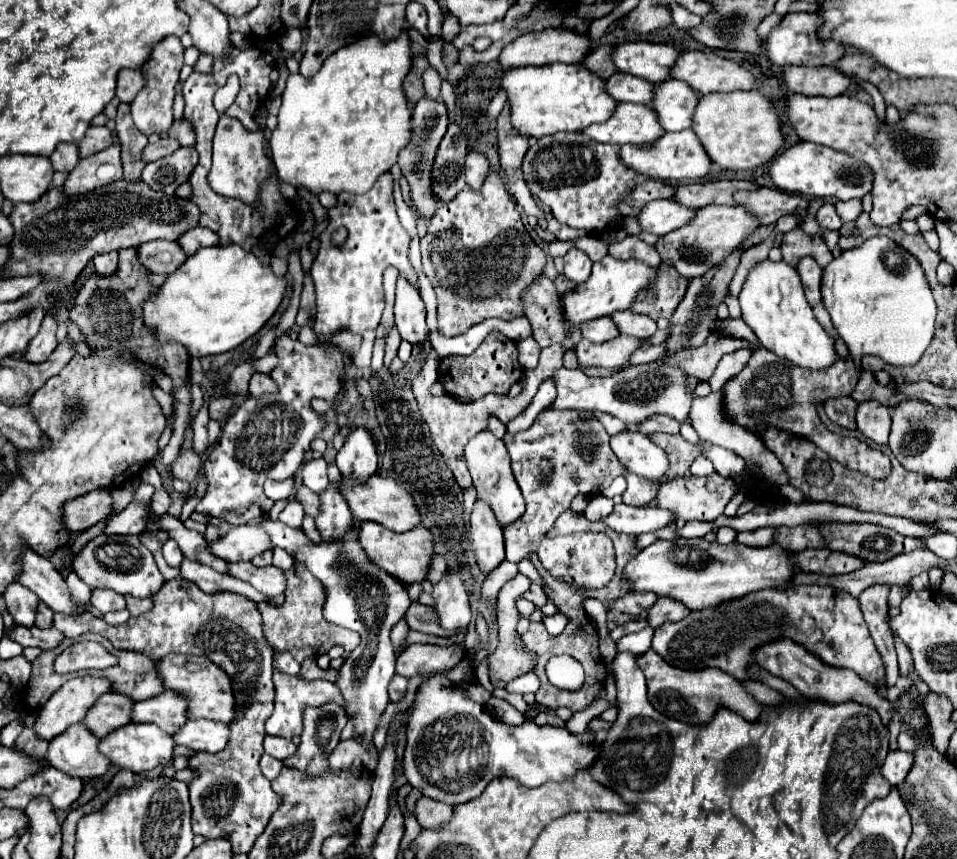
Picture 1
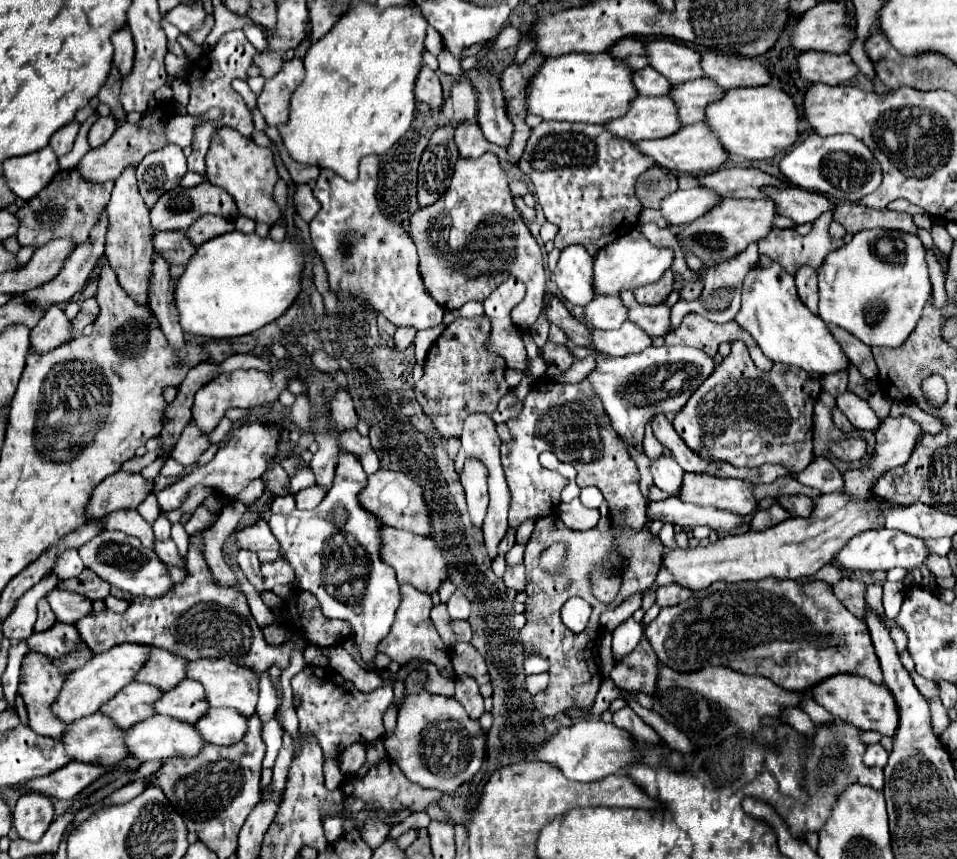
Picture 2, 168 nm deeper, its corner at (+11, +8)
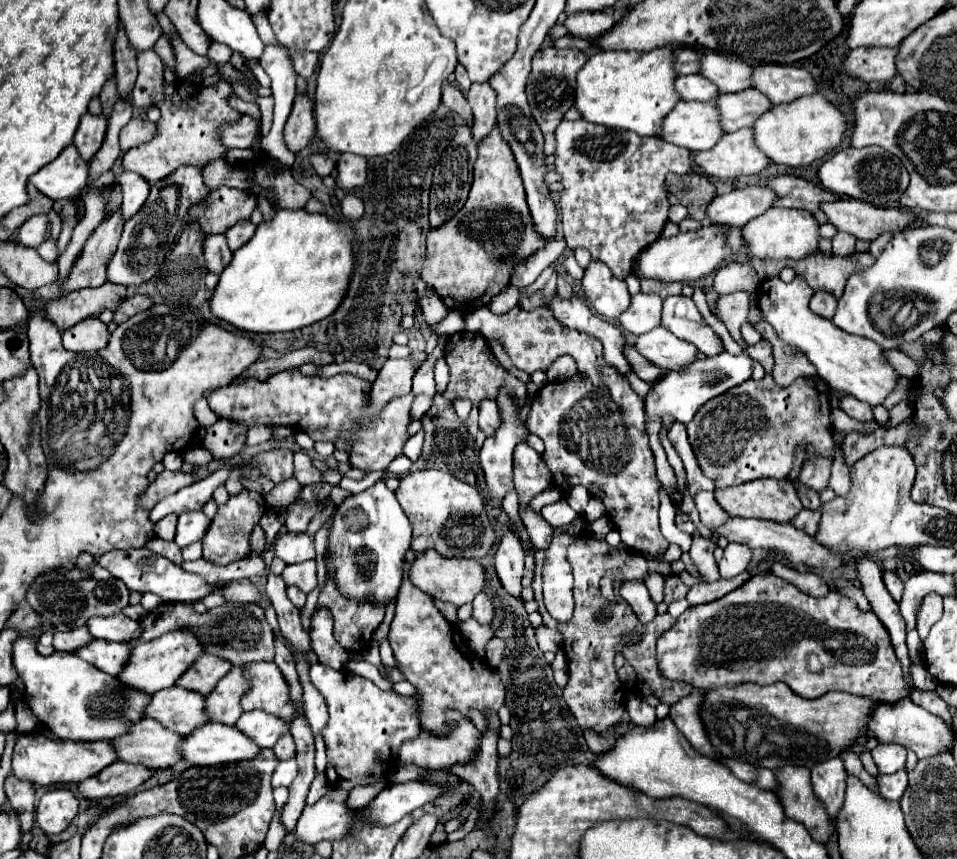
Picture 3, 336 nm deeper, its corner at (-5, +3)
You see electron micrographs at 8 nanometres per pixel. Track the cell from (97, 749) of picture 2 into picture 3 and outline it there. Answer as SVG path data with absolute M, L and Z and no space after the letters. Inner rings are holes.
M142 718L132 730L114 738L118 758L132 764L144 764L154 770L172 768L180 762L180 742L184 738L152 718Z

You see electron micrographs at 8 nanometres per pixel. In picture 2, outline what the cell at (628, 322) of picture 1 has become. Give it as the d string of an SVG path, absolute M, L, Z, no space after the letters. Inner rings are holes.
M622 293L620 297L628 309L628 319L642 327L652 337L664 337L670 331L670 309L666 305L640 305L632 299L632 293Z

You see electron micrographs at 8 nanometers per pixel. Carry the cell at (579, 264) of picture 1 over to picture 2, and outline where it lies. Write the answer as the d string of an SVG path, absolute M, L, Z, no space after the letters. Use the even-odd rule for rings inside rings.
M568 245L562 249L554 279L560 293L574 305L584 307L592 301L592 257L580 245Z

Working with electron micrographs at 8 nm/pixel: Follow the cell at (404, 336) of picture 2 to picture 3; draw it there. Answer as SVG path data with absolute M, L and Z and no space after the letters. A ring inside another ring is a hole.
M412 352L408 358L402 360L388 360L384 368L380 370L374 386L372 386L372 404L368 406L368 412L382 410L392 398L400 394L408 394L412 390L412 376L416 372L414 360L424 362L424 352Z

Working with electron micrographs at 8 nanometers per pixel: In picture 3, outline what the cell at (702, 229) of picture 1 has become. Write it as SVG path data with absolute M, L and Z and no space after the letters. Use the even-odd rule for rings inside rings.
M772 208L760 218L754 218L744 226L744 240L750 248L750 258L762 258L762 260L800 260L806 256L816 254L818 242L820 242L820 224L818 220L806 212L806 210L788 210L788 208Z

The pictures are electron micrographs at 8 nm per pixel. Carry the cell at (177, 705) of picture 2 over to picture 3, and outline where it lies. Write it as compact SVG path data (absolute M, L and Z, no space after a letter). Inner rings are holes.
M234 666L216 686L212 694L208 694L208 714L212 714L212 722L236 724L242 716L240 698L250 690L250 680L244 676L244 666Z

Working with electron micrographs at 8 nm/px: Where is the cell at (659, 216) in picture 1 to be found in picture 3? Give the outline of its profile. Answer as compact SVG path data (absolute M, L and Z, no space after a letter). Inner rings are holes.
M715 183L716 198L708 204L708 218L712 224L744 226L752 218L762 216L776 202L776 192L768 186L730 187Z

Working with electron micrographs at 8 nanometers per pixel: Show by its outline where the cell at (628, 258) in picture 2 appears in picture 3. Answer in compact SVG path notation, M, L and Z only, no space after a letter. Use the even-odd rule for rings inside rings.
M704 224L696 232L680 232L672 238L658 238L636 260L634 274L638 278L656 278L662 282L696 282L708 276L728 256L728 228L720 224Z

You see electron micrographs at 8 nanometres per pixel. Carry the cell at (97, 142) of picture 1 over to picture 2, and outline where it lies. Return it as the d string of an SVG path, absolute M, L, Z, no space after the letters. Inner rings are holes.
M110 115L98 117L98 121L88 131L90 147L100 147L104 141L108 141L108 137L114 133L114 129L116 129L116 119L112 119Z

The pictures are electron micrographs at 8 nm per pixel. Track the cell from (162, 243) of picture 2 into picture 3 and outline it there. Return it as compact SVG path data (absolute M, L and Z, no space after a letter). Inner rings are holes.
M208 234L204 242L204 256L206 256L206 266L210 272L220 274L232 260L232 250L226 244L224 234Z

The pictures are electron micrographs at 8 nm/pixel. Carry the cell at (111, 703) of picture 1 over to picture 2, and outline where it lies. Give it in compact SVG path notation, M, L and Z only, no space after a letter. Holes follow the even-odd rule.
M130 683L100 707L100 713L110 717L120 729L128 729L136 721L154 715L154 701L162 695L160 689L148 683Z

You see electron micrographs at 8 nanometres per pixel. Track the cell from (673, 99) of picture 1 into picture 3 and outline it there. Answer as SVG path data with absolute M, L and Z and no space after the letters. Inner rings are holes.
M754 88L736 94L722 94L716 104L722 112L722 126L726 132L752 128L756 118L760 118L774 106L762 92Z

